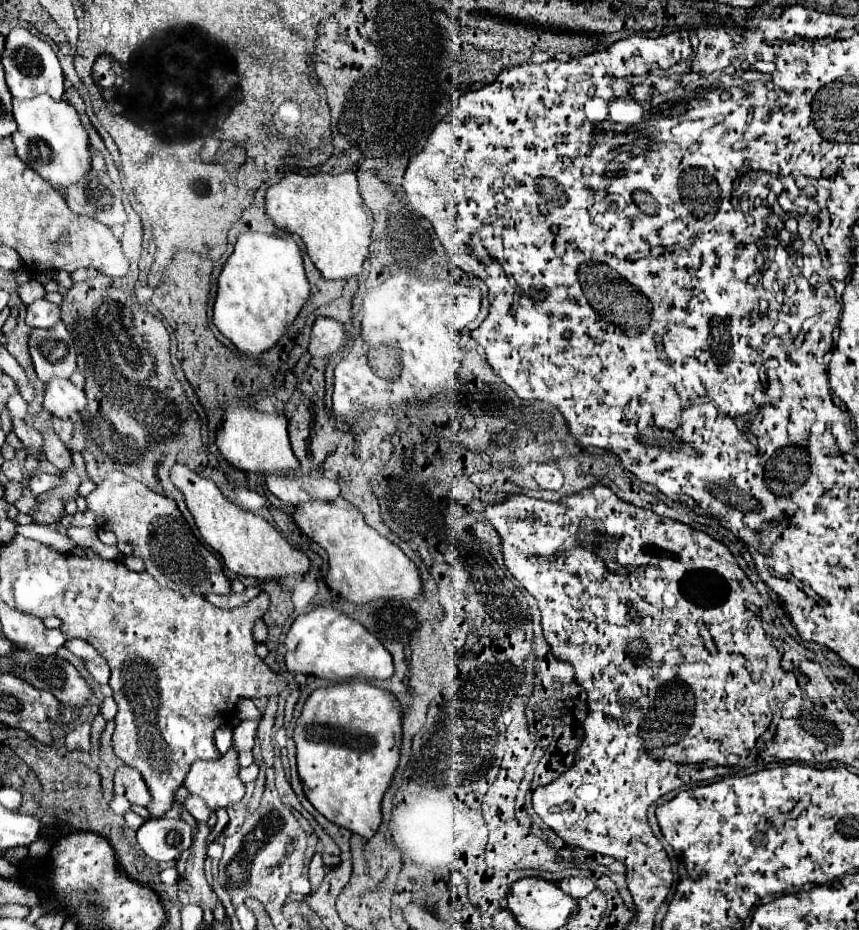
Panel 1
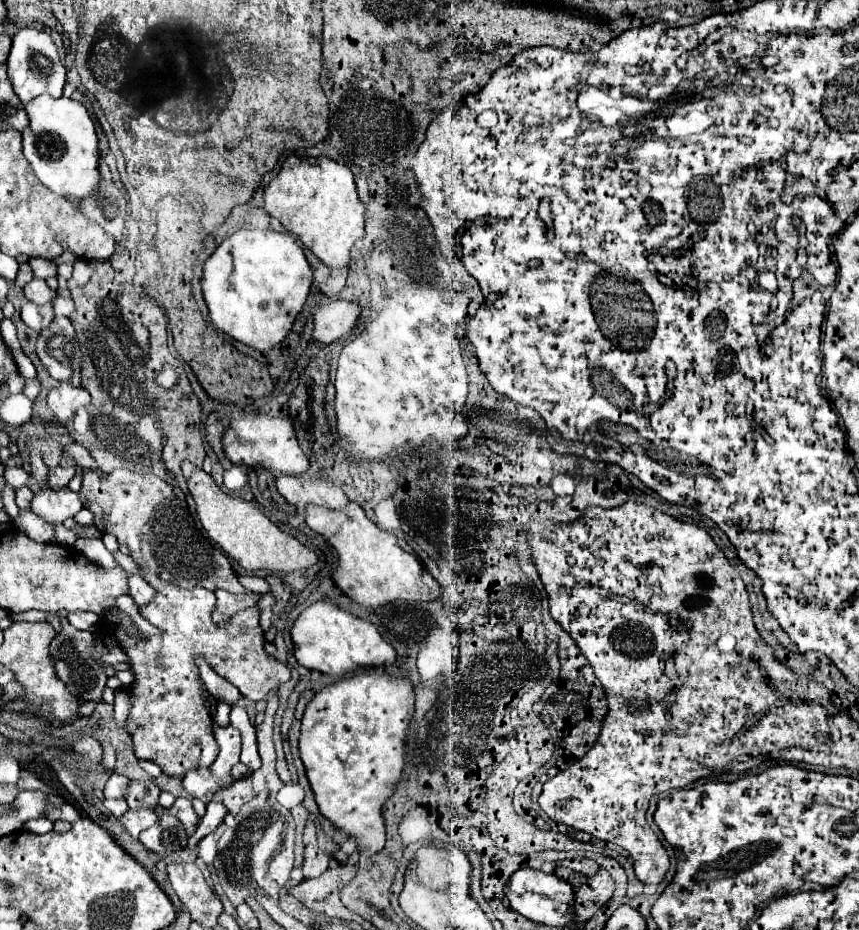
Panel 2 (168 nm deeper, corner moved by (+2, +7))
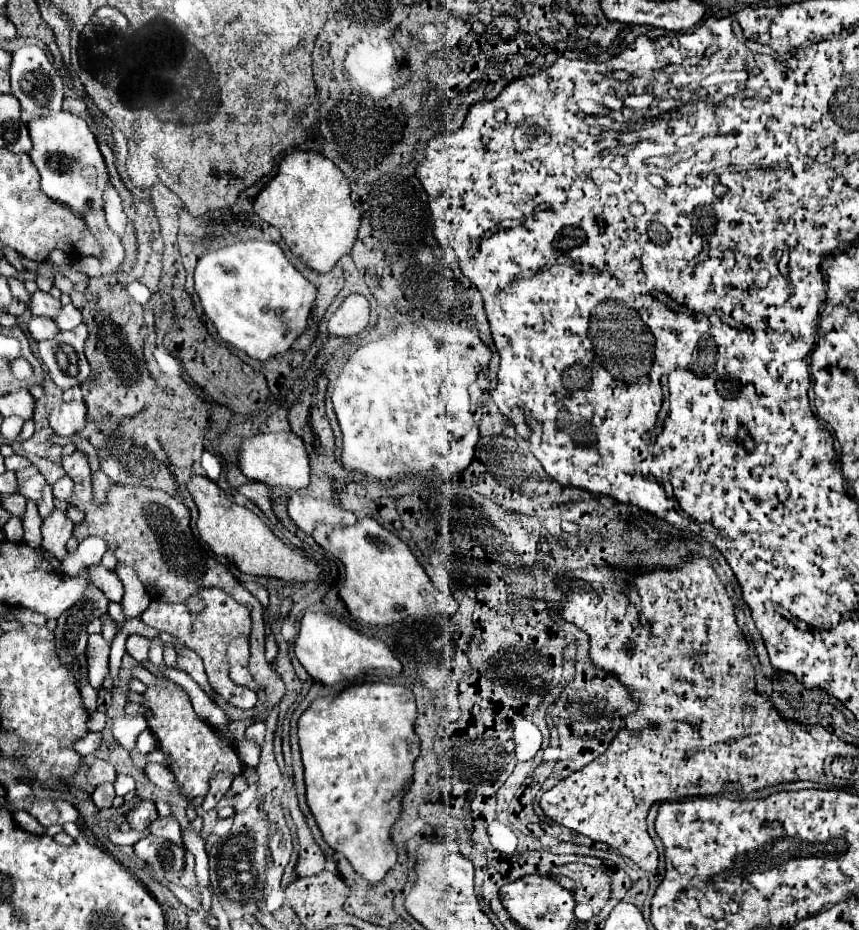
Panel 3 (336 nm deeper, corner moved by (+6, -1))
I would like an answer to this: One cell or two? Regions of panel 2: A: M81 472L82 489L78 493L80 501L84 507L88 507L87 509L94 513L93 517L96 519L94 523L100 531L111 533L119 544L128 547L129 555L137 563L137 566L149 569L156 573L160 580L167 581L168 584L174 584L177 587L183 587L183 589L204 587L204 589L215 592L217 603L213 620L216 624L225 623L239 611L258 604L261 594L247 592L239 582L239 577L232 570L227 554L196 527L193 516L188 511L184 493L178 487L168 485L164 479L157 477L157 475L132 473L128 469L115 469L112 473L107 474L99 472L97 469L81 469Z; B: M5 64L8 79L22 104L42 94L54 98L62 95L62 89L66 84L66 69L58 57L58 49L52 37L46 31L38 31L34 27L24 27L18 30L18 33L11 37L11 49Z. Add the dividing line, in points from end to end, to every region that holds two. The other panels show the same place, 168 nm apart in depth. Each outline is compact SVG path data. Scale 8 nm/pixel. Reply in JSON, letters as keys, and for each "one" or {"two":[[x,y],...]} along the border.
{"A":{"two":[[215,592],[220,588],[232,593],[246,592]]},"B":"one"}

